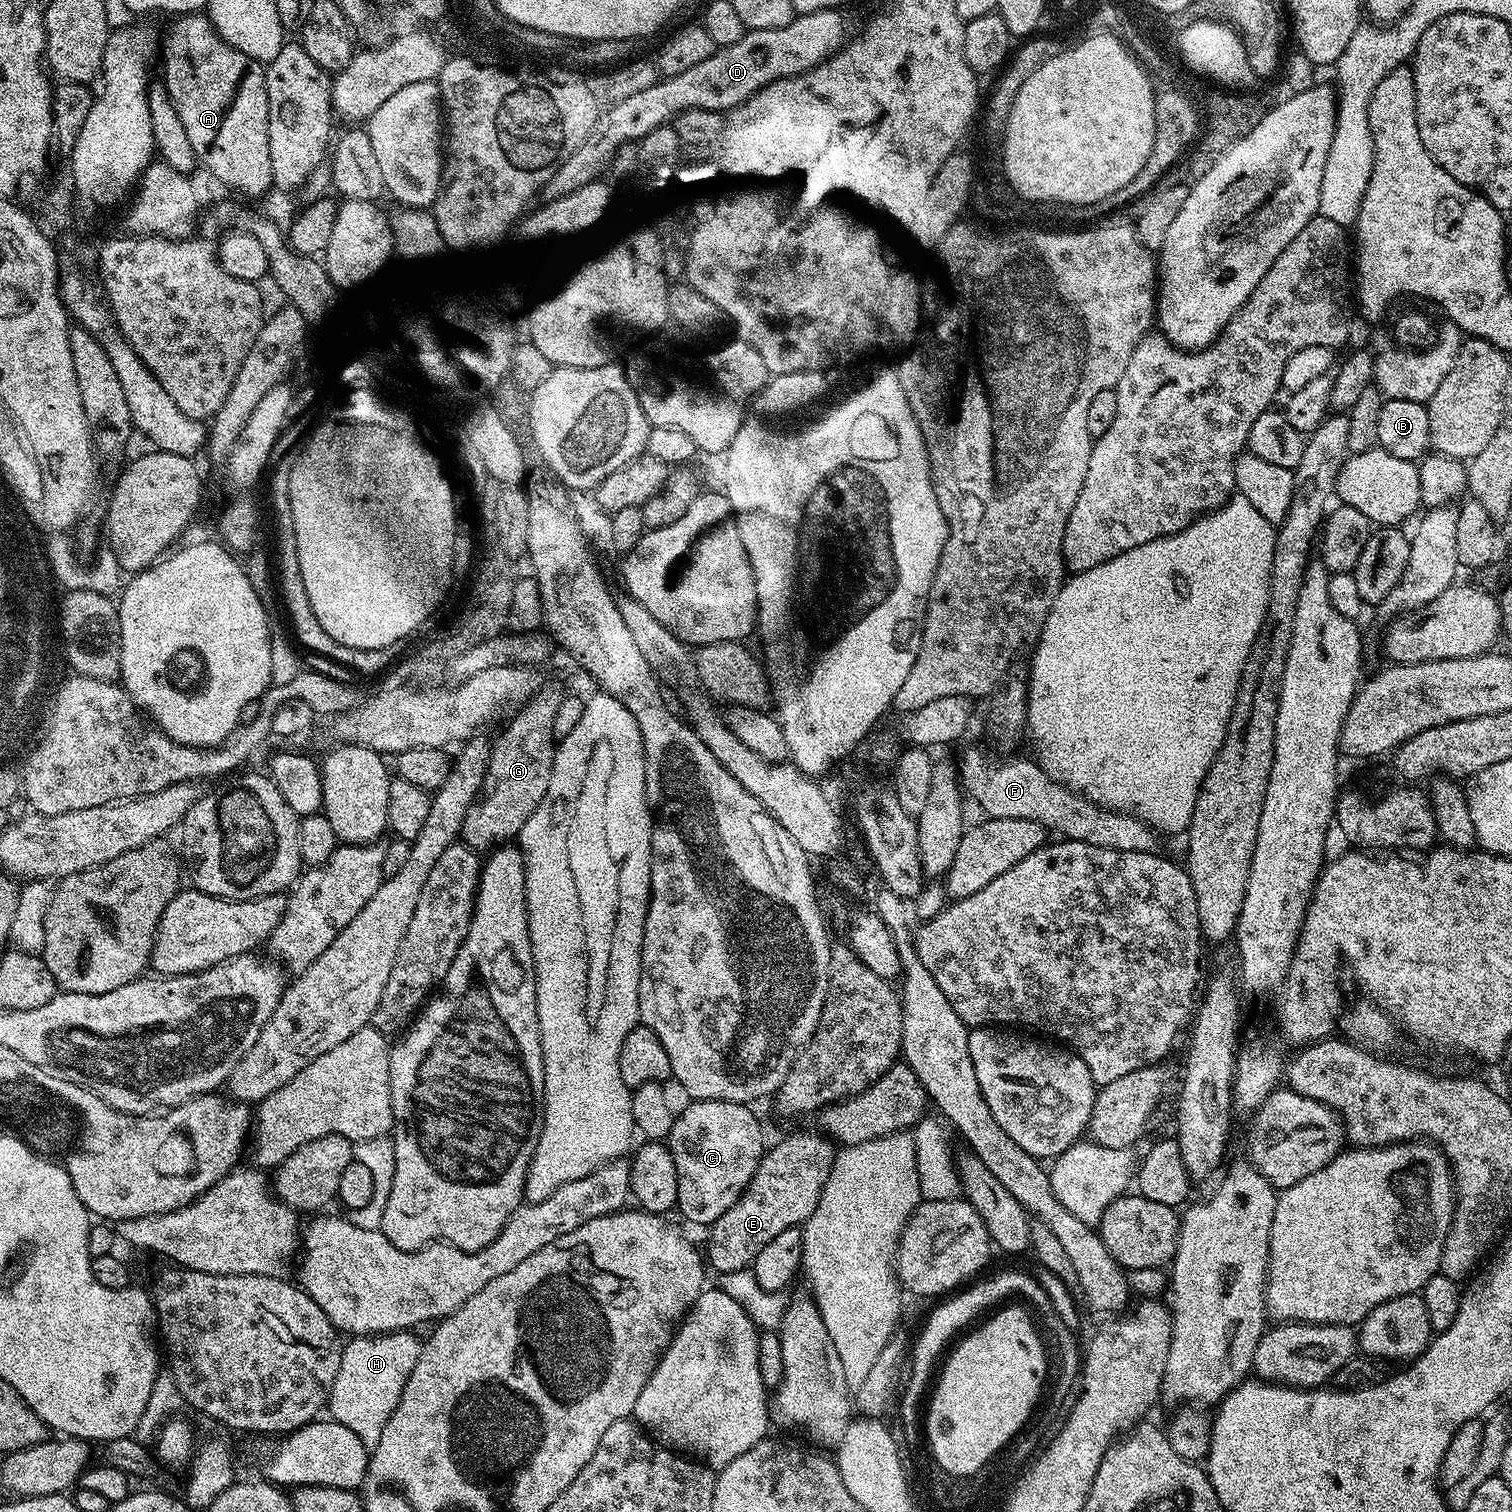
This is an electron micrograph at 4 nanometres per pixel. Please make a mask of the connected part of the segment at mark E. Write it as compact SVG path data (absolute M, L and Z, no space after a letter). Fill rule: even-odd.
M796 1132L765 1151L758 1170L754 1170L754 1178L750 1178L738 1202L734 1202L734 1206L707 1229L706 1260L711 1271L713 1268L714 1273L721 1274L751 1268L754 1258L758 1258L758 1253L777 1234L782 1234L782 1230L800 1228L810 1214L814 1214L814 1206L818 1206L822 1186L826 1186L826 1178L830 1178L838 1151L829 1137L815 1135Z

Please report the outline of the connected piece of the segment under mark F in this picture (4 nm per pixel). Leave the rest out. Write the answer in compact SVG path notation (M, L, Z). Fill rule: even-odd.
M968 748L964 757L958 760L958 784L963 795L969 801L972 800L984 811L988 818L1030 818L1030 822L1038 822L1049 833L1066 840L1077 840L1094 846L1102 846L1110 850L1122 850L1123 852L1150 852L1157 846L1157 833L1149 828L1144 821L1126 812L1111 812L1109 808L1100 808L1092 804L1079 792L1072 792L1063 788L1058 782L1054 782L1048 773L1041 770L1039 763L1032 760L1008 760L1012 758L996 758L987 756L980 748Z

